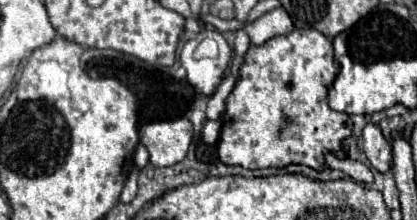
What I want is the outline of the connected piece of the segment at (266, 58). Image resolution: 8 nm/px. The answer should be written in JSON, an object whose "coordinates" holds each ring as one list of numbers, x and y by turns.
{"coordinates":[[316,28,292,30,282,38,272,38,262,46,250,46,236,78,232,92,226,98,226,110,222,114,222,132,218,138,218,158,228,166,242,168,286,168,290,164,304,164,316,172,326,170,326,152,346,158,344,140,352,134,352,120,348,114,334,112,328,106,328,88,338,74,334,60,332,40]]}

